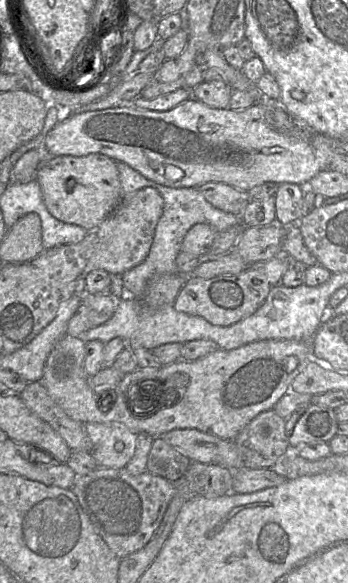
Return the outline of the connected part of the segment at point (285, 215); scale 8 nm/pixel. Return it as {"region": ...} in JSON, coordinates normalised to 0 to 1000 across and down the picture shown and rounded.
{"region":[[[810,314],[790,333],[793,381],[807,388],[856,384],[874,369],[879,317]]]}

